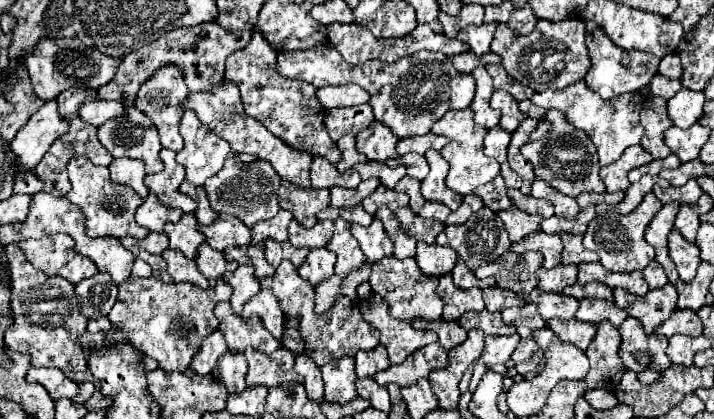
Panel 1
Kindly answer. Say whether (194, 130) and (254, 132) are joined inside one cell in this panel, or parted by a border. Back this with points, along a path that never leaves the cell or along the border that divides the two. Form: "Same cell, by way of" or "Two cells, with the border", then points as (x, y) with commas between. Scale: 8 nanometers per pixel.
Two cells, with the border (184, 110), (196, 112), (203, 124), (211, 128), (215, 134), (227, 140), (232, 153)

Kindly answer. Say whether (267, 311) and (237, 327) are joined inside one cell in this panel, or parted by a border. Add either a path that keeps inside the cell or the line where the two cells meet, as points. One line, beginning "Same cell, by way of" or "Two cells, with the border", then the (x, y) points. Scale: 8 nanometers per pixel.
Two cells, with the border (241, 315), (241, 318), (246, 321), (251, 318), (260, 319), (260, 323), (263, 323), (263, 326), (271, 333), (271, 336), (282, 343)

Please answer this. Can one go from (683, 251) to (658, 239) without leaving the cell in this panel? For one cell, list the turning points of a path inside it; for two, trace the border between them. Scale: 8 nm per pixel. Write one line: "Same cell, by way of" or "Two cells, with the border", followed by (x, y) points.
Two cells, with the border (674, 229), (671, 230), (668, 237), (669, 256), (677, 267), (680, 279)

